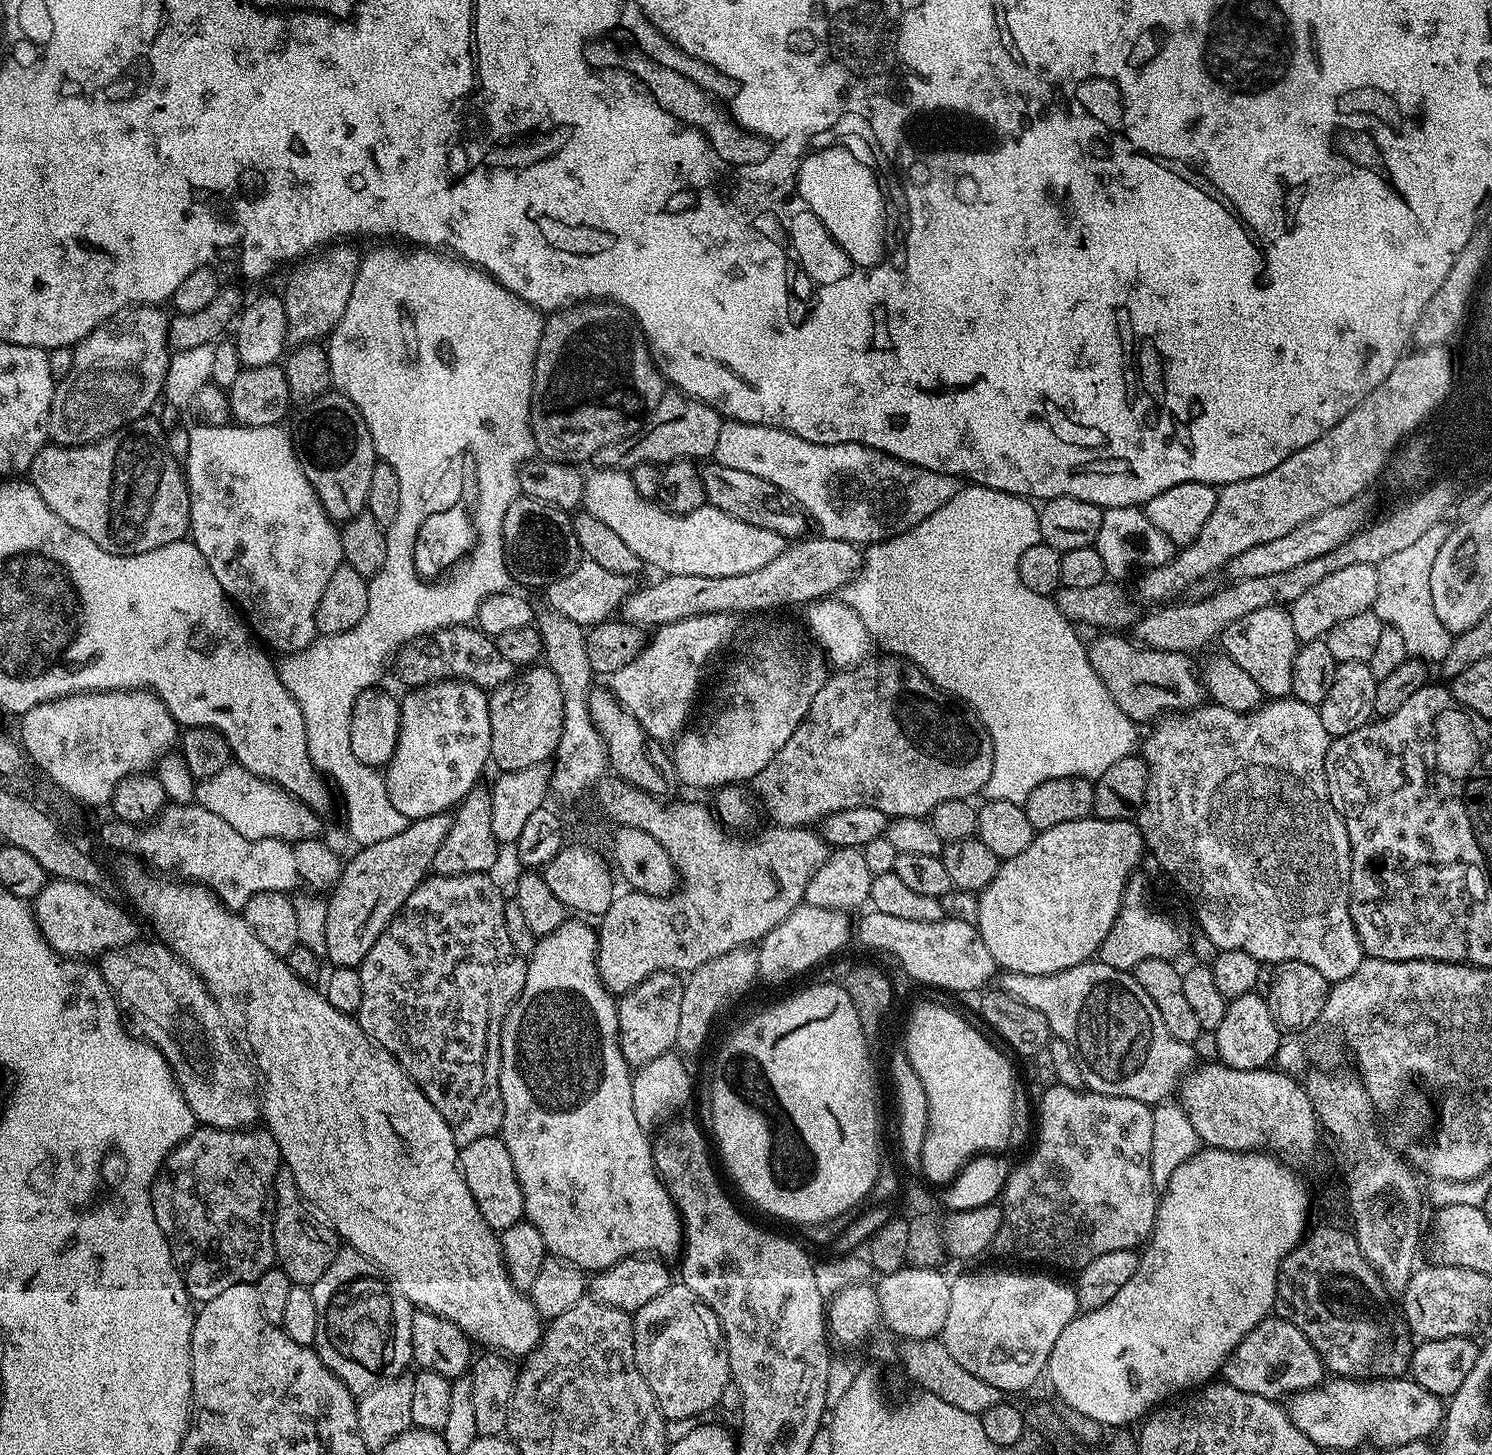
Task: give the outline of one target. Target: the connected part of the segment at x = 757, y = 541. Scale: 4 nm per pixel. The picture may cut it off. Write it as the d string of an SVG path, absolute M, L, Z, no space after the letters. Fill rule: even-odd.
M596 472L592 477L589 475L584 481L584 499L582 501L582 508L587 515L593 516L602 522L603 525L608 526L610 530L614 530L614 533L618 534L618 537L629 547L629 550L631 550L634 555L638 556L644 566L647 566L648 568L657 568L657 573L665 576L689 575L697 578L731 578L735 575L750 574L751 571L756 571L761 569L762 566L766 566L768 562L773 562L774 558L778 558L780 552L783 552L786 548L785 537L779 536L776 532L755 528L746 522L736 520L728 515L727 512L721 511L720 508L705 506L688 513L686 516L676 517L669 512L665 512L664 509L660 507L659 503L652 502L652 504L647 504L646 501L640 500L639 494L636 493L635 486L632 485L631 478L624 472Z

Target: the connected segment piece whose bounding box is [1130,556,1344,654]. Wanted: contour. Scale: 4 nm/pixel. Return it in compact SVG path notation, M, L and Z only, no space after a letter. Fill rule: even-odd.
M1319 556L1317 560L1307 560L1294 570L1286 570L1282 574L1274 574L1266 578L1254 580L1237 580L1229 583L1229 588L1200 600L1197 604L1184 604L1181 608L1168 606L1165 612L1156 612L1148 616L1130 634L1136 644L1155 652L1195 653L1195 648L1208 644L1219 637L1226 626L1235 620L1241 620L1246 614L1263 608L1286 606L1291 603L1292 596L1302 595L1306 590L1317 587L1325 576L1344 570L1344 560L1340 556Z

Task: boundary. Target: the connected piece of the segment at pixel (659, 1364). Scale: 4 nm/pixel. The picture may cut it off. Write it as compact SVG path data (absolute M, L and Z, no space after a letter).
M673 1283L665 1292L658 1294L658 1298L639 1308L634 1313L632 1329L636 1368L642 1378L646 1378L650 1390L654 1390L654 1398L665 1421L695 1421L700 1418L695 1416L700 1416L719 1405L723 1390L730 1383L728 1351L724 1349L724 1330L720 1327L720 1319L714 1314L714 1310L703 1304L684 1283Z

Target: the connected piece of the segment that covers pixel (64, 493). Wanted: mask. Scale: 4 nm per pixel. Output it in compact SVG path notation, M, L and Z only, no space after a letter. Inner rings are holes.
M121 430L115 434L109 434L97 441L94 446L45 446L40 453L32 460L32 464L27 470L27 479L38 490L42 502L55 514L66 526L70 526L76 532L81 532L94 546L106 550L115 556L137 556L143 552L154 550L158 546L166 546L175 540L185 539L189 535L190 529L190 498L188 497L188 486L184 479L181 465L177 457L166 446L166 436L163 432L132 432L136 430Z

